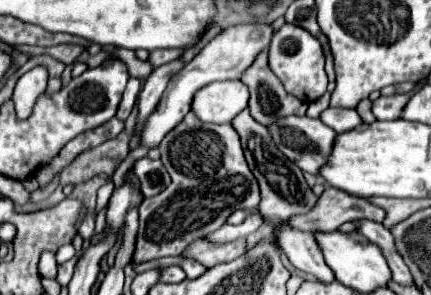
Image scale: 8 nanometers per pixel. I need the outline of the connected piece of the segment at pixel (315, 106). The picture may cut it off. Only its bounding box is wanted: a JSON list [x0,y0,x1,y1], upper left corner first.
[307,92,329,118]

